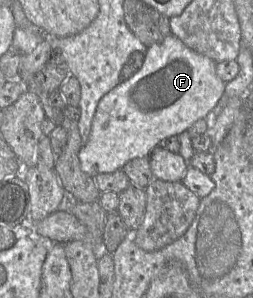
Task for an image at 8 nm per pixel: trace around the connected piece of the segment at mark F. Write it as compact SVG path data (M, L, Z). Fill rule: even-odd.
M172 34L167 36L161 42L149 46L145 54L145 60L143 62L142 68L133 77L125 82L119 83L100 99L92 120L89 138L79 150L81 170L91 177L95 177L96 175L102 173L112 173L116 170L122 170L123 166L130 160L139 157L147 157L149 153L159 145L162 139L172 135L179 135L183 131L187 130L197 120L206 118L217 106L218 102L224 94L224 88L226 85L226 83L224 83L216 74L216 64L217 63L213 62L210 58L198 54L188 48L179 38Z

